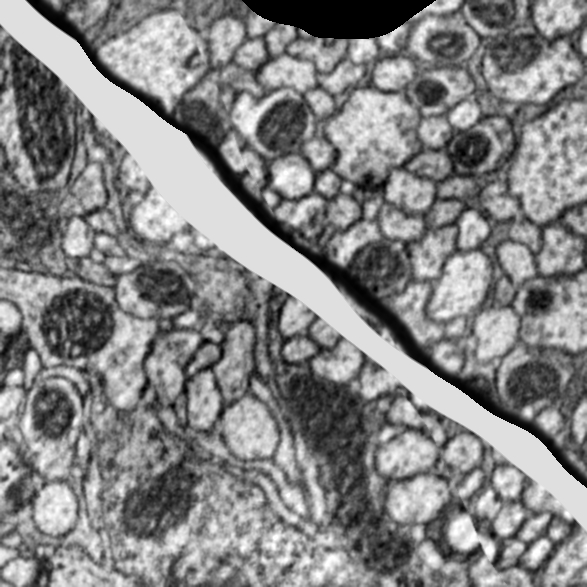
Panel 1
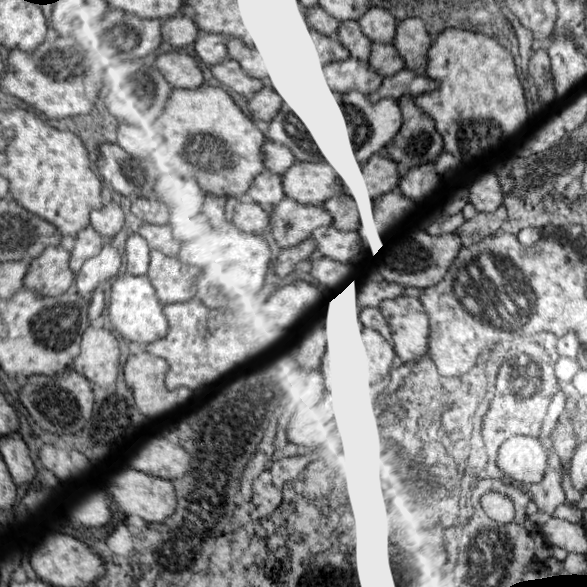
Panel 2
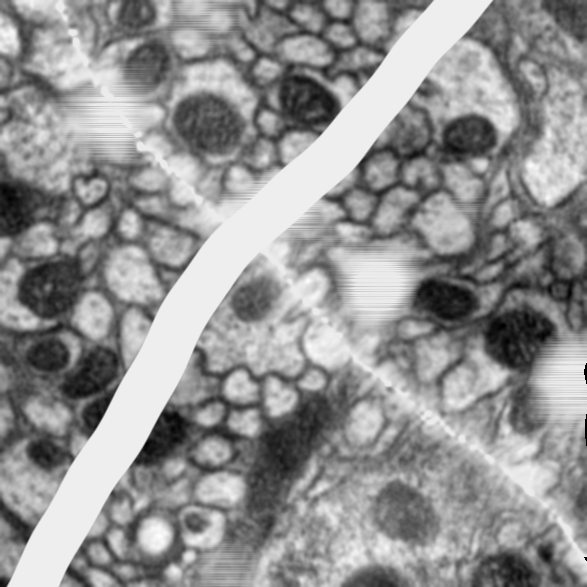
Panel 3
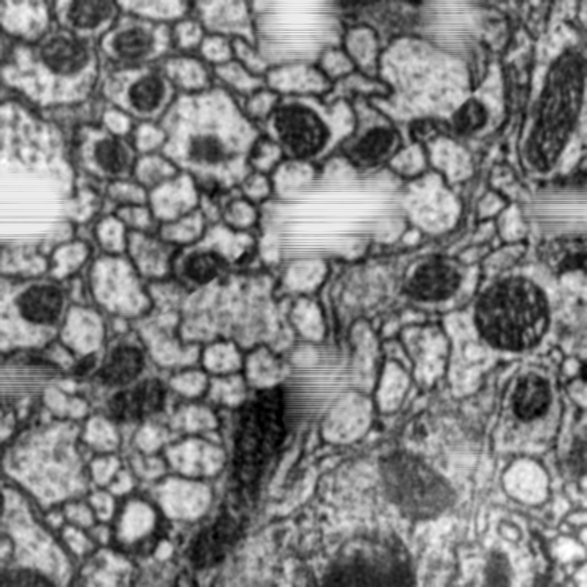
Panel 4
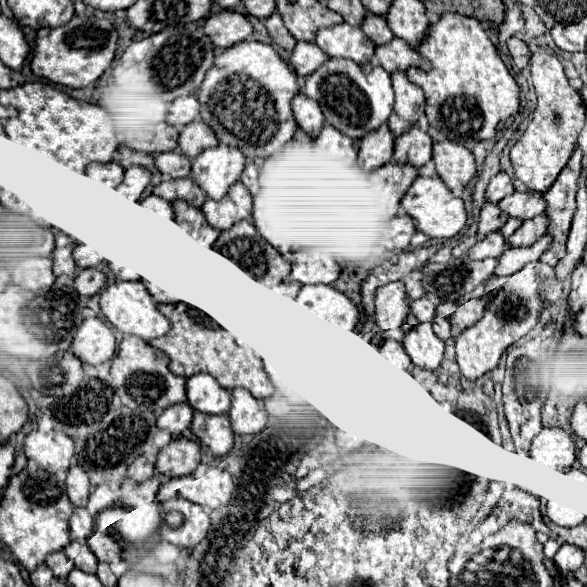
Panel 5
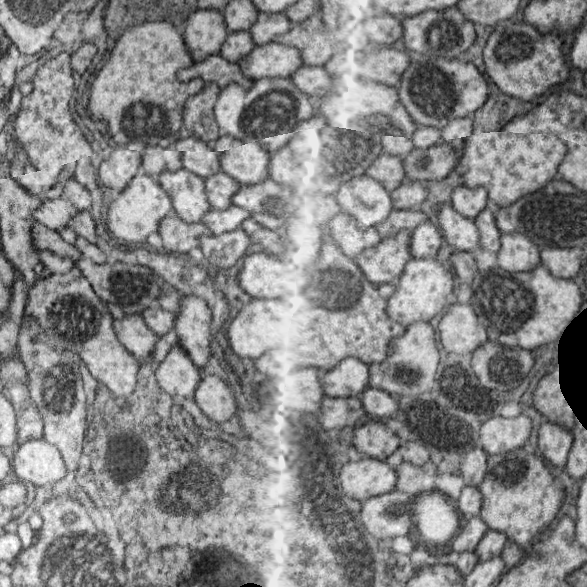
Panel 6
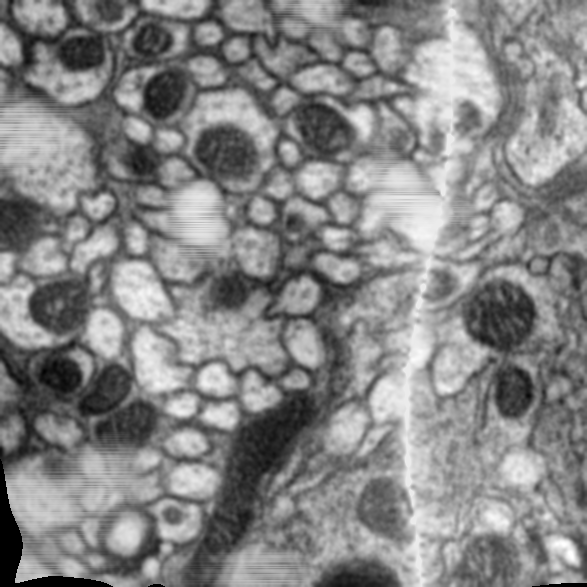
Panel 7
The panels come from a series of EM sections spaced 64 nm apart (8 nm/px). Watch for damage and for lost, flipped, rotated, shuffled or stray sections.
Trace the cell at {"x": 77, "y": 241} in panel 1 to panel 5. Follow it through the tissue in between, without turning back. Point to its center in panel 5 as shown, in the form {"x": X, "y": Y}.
{"x": 526, "y": 205}

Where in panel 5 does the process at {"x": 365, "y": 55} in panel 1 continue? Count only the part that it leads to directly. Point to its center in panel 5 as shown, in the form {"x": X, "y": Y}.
{"x": 261, "y": 4}

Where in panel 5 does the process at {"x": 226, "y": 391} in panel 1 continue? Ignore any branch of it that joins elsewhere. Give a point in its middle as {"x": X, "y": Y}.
{"x": 392, "y": 301}

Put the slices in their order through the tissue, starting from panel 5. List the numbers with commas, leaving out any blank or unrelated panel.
5, 6, 3, 7, 2, 4, 1

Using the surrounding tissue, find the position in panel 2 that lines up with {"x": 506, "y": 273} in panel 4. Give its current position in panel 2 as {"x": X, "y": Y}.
{"x": 479, "y": 247}

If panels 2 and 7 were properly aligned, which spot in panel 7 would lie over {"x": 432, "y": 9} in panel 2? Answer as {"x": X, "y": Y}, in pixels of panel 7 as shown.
{"x": 403, "y": 17}

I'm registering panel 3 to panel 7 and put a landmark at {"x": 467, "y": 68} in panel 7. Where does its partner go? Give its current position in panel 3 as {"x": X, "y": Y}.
{"x": 483, "y": 86}

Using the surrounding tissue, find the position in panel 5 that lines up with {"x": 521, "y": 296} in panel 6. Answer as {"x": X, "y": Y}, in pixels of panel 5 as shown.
{"x": 30, "y": 311}

